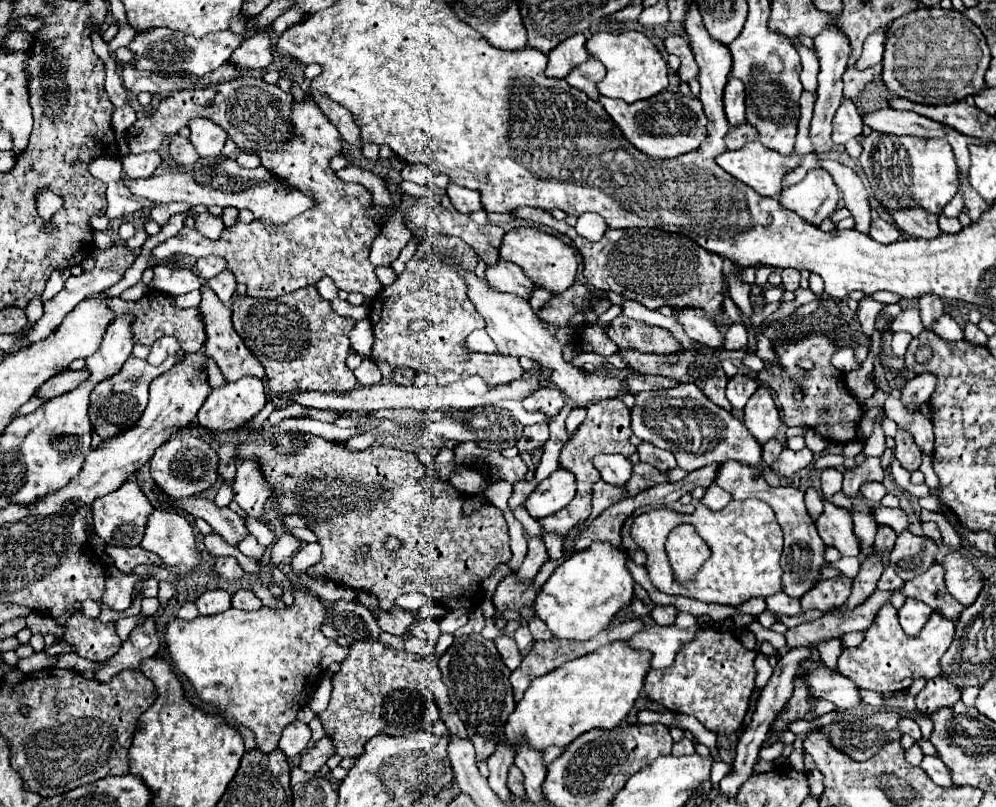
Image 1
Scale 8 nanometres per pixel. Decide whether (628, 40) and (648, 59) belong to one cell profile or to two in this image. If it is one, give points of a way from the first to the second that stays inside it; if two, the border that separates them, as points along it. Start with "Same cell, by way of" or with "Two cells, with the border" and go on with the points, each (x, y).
Same cell, by way of (639, 52)

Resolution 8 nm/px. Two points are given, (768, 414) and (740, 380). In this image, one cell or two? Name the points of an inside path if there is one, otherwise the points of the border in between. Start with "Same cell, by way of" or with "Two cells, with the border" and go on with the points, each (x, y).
Two cells, with the border (741, 413), (745, 409), (748, 399), (750, 399), (750, 397), (752, 397), (752, 395), (758, 390), (758, 387), (760, 385)

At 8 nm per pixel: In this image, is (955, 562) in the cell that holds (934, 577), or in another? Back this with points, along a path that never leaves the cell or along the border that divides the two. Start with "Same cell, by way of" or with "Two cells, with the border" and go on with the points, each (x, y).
Two cells, with the border (942, 564), (942, 567), (946, 569), (945, 582), (948, 593), (962, 603), (962, 605), (965, 605), (965, 607)

